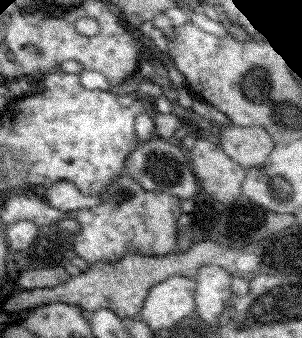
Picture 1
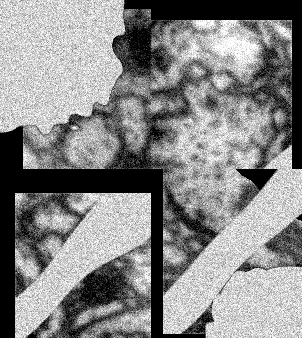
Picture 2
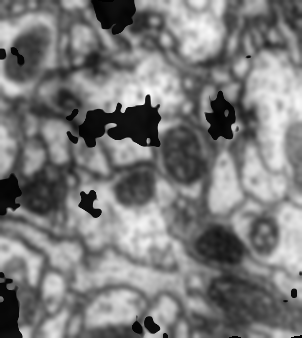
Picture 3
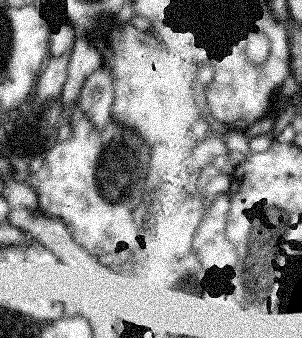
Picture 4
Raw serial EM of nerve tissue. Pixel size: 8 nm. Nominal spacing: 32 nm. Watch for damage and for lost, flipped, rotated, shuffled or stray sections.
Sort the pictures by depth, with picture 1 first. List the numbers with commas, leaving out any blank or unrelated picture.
1, 2, 3, 4

